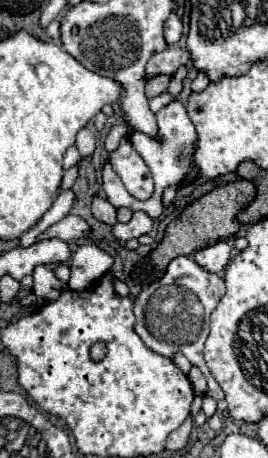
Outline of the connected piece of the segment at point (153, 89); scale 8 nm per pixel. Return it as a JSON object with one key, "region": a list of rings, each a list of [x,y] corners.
{"region":[[[156,76],[156,78],[148,80],[148,82],[146,82],[146,96],[148,96],[148,98],[154,98],[154,96],[162,94],[162,92],[166,90],[168,82],[170,82],[168,76]]]}

